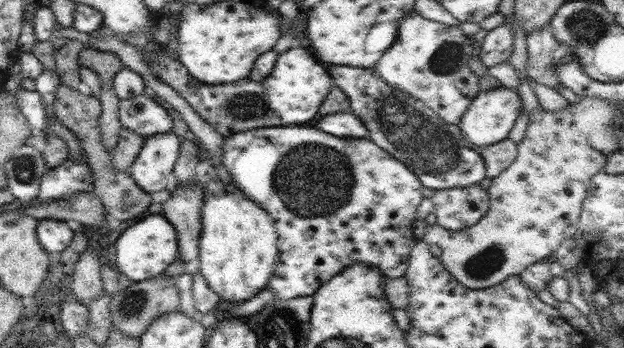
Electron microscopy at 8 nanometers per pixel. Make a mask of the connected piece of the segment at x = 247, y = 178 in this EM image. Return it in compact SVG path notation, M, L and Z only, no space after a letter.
M272 126L264 128L254 128L237 132L230 138L224 139L222 145L222 164L232 176L233 184L242 189L250 200L258 204L260 208L270 216L273 226L277 228L279 234L279 255L277 256L275 267L273 268L266 290L274 293L274 300L288 300L296 297L312 296L320 287L330 279L334 279L336 274L340 274L343 268L352 266L357 262L366 262L380 269L381 274L387 279L398 279L404 276L409 265L410 253L413 251L417 238L414 234L416 211L423 199L421 180L406 166L406 164L392 158L388 152L380 149L369 137L358 139L340 138L318 130L318 128L306 128L306 126Z

